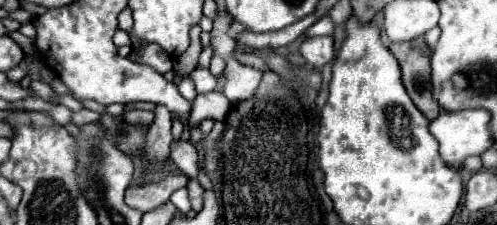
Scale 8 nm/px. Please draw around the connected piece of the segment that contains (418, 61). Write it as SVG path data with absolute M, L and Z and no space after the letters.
M414 40L414 42L402 42L402 44L392 44L390 52L396 56L402 68L402 82L416 104L416 108L428 118L434 120L440 110L438 102L434 102L432 90L430 90L430 54L432 50L424 44L424 40Z

